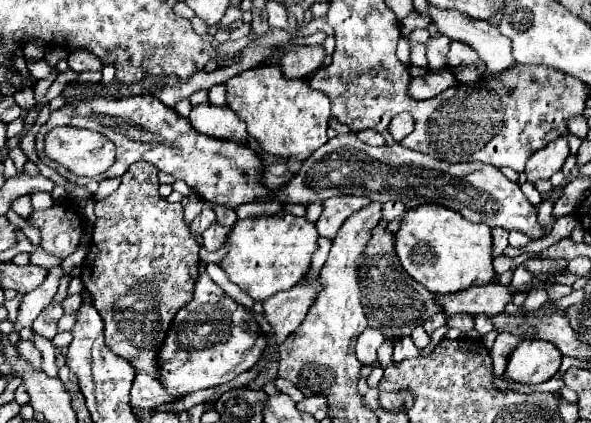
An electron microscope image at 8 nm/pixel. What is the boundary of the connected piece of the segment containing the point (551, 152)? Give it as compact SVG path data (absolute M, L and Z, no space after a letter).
M558 137L552 143L548 143L544 149L536 151L526 163L528 181L548 179L556 171L560 171L564 161L566 161L566 157L568 157L568 153L570 153L570 147L568 147L566 137Z

